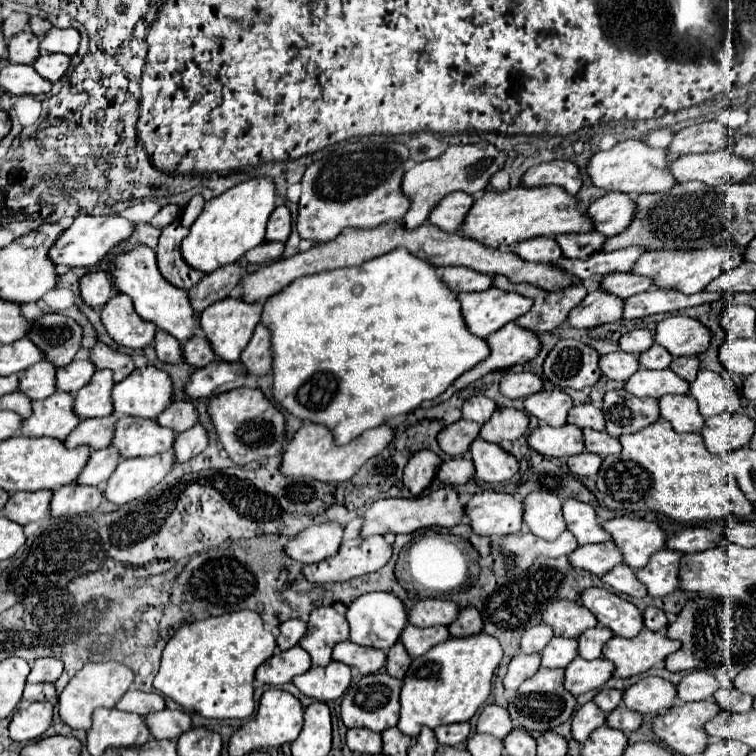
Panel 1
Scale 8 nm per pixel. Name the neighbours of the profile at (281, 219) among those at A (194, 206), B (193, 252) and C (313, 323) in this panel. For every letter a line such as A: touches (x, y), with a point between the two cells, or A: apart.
A: apart
B: touches (267, 222)
C: apart

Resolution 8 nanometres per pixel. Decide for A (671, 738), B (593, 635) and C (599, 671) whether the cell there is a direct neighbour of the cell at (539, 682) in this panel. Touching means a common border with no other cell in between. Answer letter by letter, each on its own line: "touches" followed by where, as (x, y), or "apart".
A: apart
B: apart
C: touches (564, 685)

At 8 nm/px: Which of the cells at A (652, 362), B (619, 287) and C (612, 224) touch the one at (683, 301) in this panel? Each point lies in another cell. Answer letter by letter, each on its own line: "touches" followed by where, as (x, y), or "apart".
A: apart
B: touches (638, 292)
C: apart

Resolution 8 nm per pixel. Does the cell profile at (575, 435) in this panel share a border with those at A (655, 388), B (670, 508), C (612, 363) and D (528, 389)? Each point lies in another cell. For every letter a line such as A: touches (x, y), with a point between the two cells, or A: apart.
A: apart
B: apart
C: apart
D: apart

